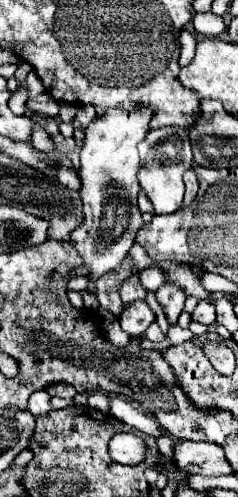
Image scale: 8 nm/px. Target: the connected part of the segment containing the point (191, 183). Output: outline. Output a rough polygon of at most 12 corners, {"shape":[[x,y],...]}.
{"shape":[[194,170],[186,172],[182,206],[190,206],[198,192]]}

